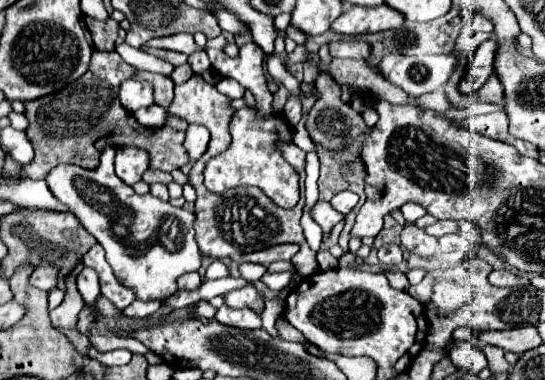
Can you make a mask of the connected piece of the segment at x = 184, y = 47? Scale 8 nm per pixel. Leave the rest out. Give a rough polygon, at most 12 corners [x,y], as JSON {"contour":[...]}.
{"contour":[[190,33],[152,39],[148,47],[160,47],[192,55],[204,51]]}

